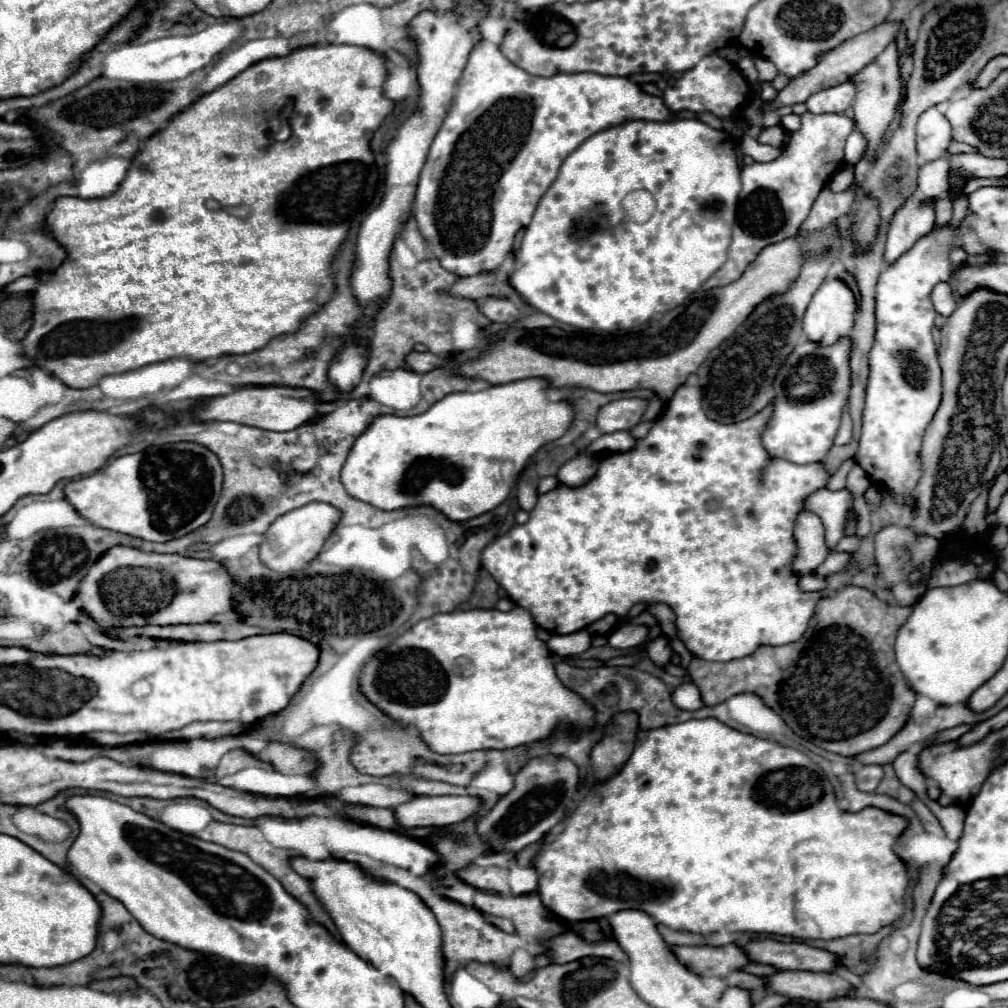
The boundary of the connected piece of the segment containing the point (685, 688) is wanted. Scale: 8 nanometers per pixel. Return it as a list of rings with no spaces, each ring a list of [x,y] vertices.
[[[684,681],[671,693],[671,701],[673,705],[677,705],[679,709],[685,709],[685,711],[695,711],[699,709],[703,703],[701,703],[701,695],[699,695],[699,689],[693,681]]]

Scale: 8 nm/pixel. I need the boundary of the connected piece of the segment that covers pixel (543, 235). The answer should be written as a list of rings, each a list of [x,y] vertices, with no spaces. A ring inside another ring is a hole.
[[[633,119],[633,121],[627,121],[623,125],[599,131],[599,133],[591,135],[589,139],[585,139],[563,161],[557,179],[551,183],[547,193],[541,197],[541,201],[537,205],[537,211],[535,211],[529,227],[525,229],[521,249],[515,253],[515,273],[509,279],[511,287],[533,309],[553,317],[555,321],[561,321],[561,323],[567,323],[567,325],[573,325],[573,327],[579,327],[579,329],[591,329],[591,331],[631,329],[631,327],[637,327],[637,325],[649,321],[649,317],[655,315],[655,313],[665,313],[665,311],[671,311],[671,309],[679,307],[727,259],[727,249],[729,249],[729,243],[731,243],[731,221],[735,219],[735,205],[737,205],[741,181],[739,181],[737,153],[735,153],[733,145],[723,143],[725,139],[727,139],[725,131],[713,129],[699,119],[675,119],[675,121],[663,121],[663,123]]]

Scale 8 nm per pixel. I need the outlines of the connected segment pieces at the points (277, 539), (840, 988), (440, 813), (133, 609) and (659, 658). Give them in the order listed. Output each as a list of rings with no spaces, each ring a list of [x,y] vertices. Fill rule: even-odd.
[[[317,501],[307,503],[299,509],[293,509],[285,515],[277,517],[271,523],[271,527],[265,531],[263,541],[259,543],[259,559],[263,561],[263,565],[267,565],[269,569],[273,569],[277,573],[287,573],[287,571],[307,567],[307,563],[313,561],[317,557],[317,553],[321,551],[325,539],[335,529],[339,517],[341,517],[341,513],[335,507],[331,507],[327,503],[317,503]]]
[[[779,971],[771,977],[765,977],[765,983],[773,993],[811,1001],[827,1001],[851,991],[851,985],[835,973]]]
[[[415,795],[413,799],[391,807],[395,823],[403,829],[453,825],[463,821],[477,809],[479,809],[479,799],[453,797],[453,795],[443,795],[443,797]]]
[[[125,545],[111,547],[103,553],[77,589],[83,611],[87,611],[89,617],[105,631],[111,627],[205,623],[213,615],[231,611],[231,599],[237,593],[239,587],[233,583],[231,575],[213,559],[145,553]],[[147,569],[155,573],[147,575]]]
[[[659,635],[659,637],[655,637],[653,641],[649,641],[647,643],[647,655],[649,655],[649,659],[657,665],[657,667],[663,667],[665,663],[669,663],[669,659],[671,659],[671,653],[673,653],[673,649],[671,649],[671,643],[669,643],[669,637],[667,635]]]

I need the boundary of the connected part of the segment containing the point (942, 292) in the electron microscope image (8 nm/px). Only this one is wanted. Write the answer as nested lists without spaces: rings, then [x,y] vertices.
[[[939,283],[933,289],[933,305],[935,311],[941,313],[943,317],[950,317],[953,309],[955,309],[955,295],[953,295],[953,287],[951,283]]]

